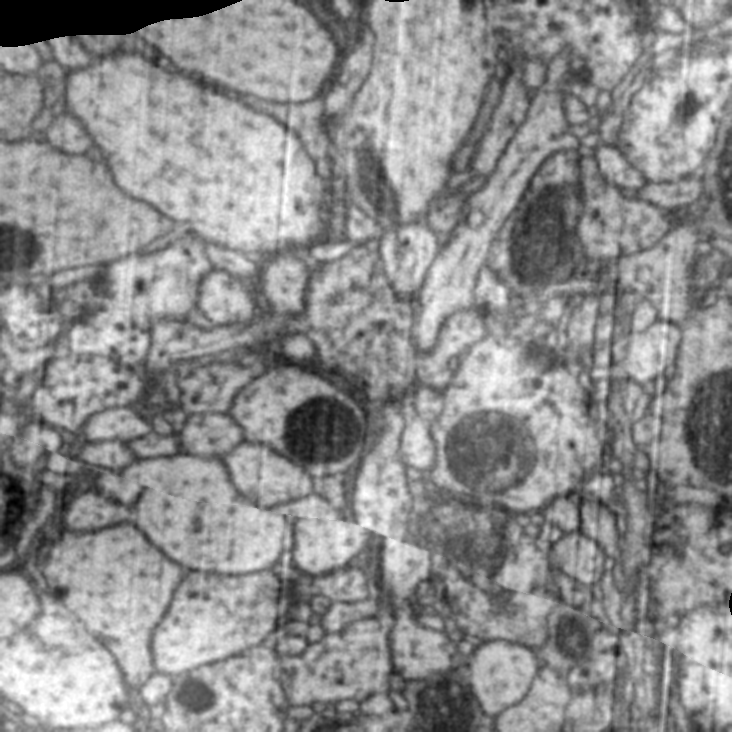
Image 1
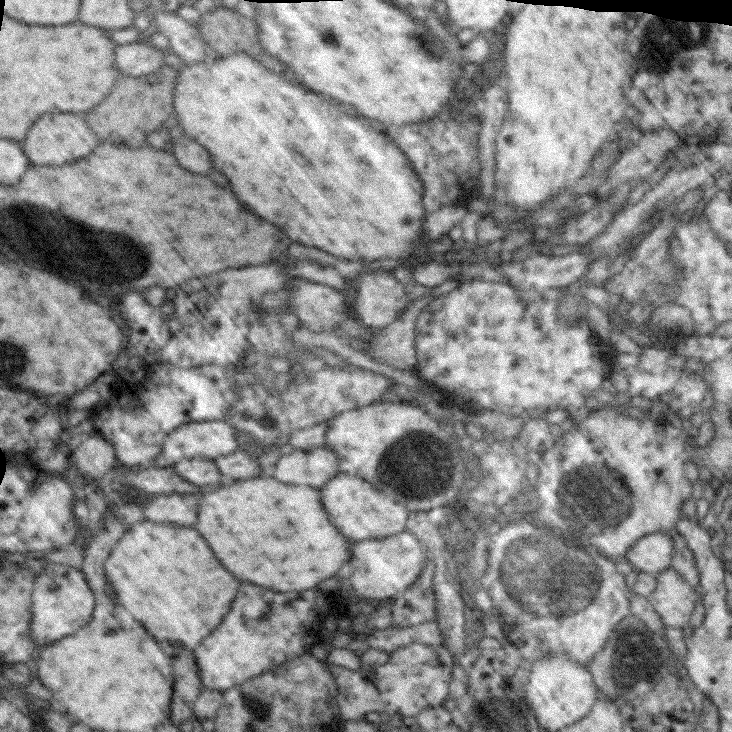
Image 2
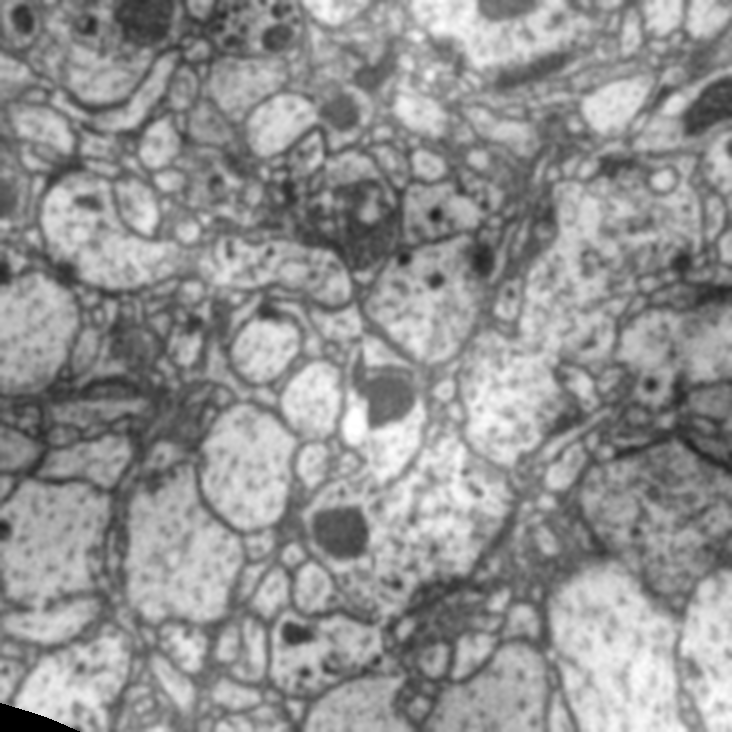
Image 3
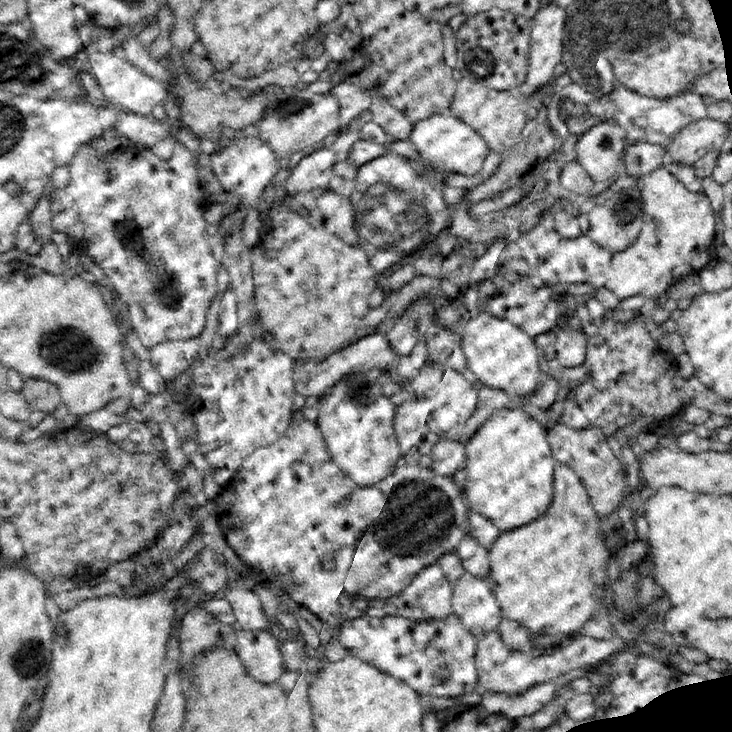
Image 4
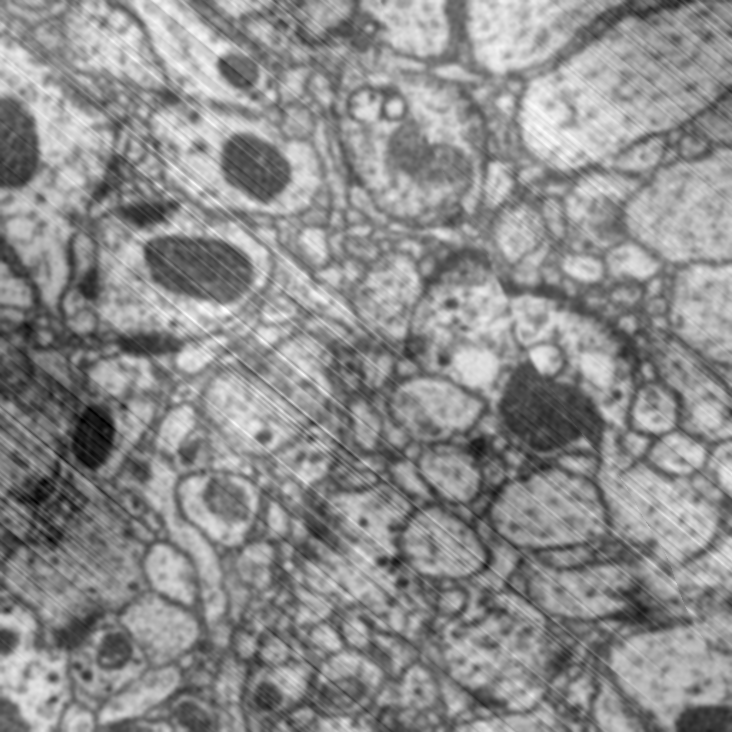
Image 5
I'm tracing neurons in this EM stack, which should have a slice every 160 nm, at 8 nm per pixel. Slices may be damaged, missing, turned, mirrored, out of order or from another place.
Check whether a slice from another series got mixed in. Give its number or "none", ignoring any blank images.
none

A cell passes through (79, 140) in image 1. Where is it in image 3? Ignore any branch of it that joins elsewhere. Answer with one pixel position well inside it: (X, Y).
(563, 731)

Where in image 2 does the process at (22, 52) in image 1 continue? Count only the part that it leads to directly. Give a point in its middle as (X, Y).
(136, 59)

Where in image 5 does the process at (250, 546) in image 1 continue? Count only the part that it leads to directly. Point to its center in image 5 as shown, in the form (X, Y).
(551, 509)

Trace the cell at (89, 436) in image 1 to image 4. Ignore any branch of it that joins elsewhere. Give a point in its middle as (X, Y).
(429, 595)

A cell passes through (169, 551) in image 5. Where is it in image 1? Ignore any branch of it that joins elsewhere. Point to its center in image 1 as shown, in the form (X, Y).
(501, 673)

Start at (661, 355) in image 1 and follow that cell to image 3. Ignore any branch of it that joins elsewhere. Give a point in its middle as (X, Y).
(608, 109)

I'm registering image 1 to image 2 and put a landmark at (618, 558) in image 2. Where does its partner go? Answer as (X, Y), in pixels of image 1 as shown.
(515, 508)

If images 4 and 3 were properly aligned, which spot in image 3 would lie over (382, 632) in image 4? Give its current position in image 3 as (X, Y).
(358, 647)

